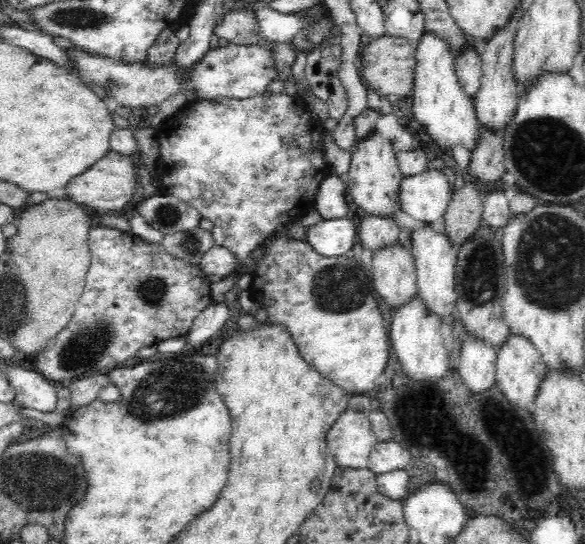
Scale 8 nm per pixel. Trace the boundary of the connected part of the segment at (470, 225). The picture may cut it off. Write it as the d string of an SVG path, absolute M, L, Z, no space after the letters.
M471 177L466 178L464 185L457 190L452 188L450 204L444 218L445 235L450 242L460 247L460 244L474 234L474 230L481 224L482 197L478 192L479 183Z

